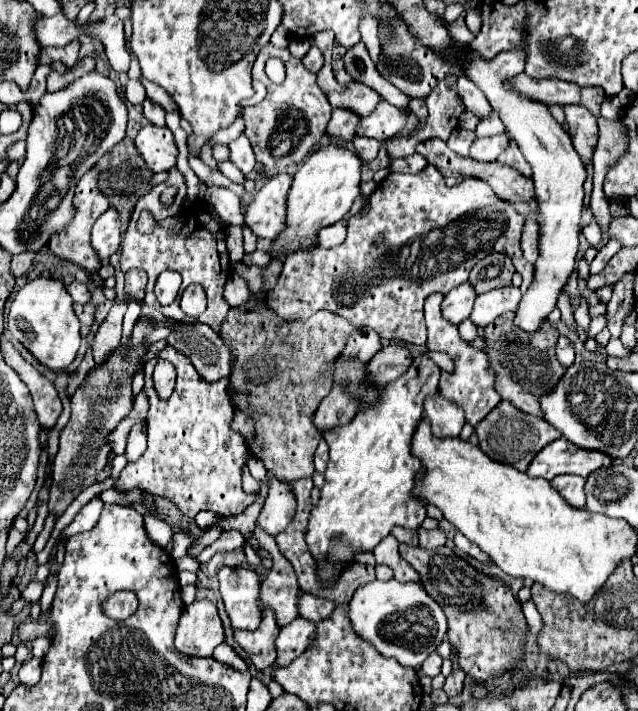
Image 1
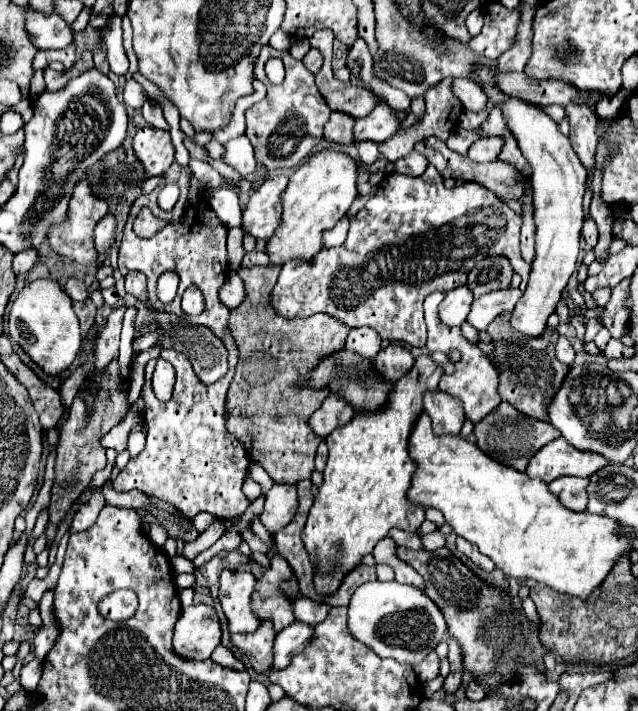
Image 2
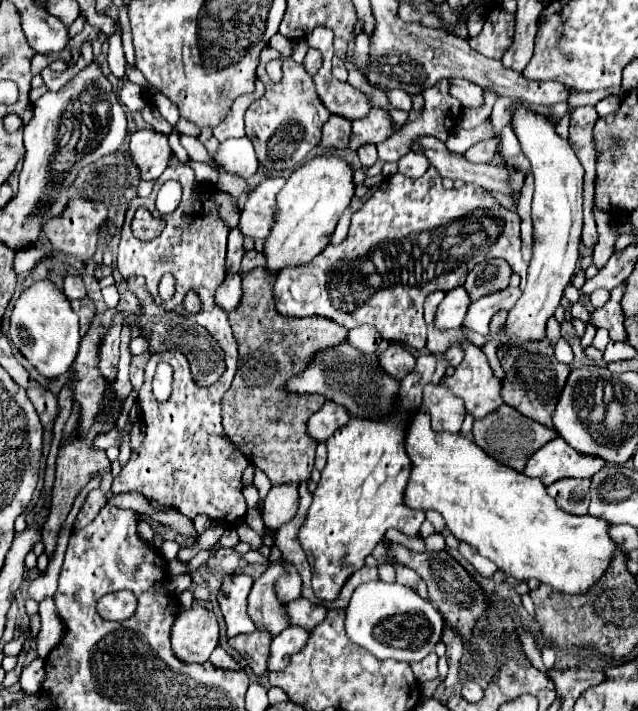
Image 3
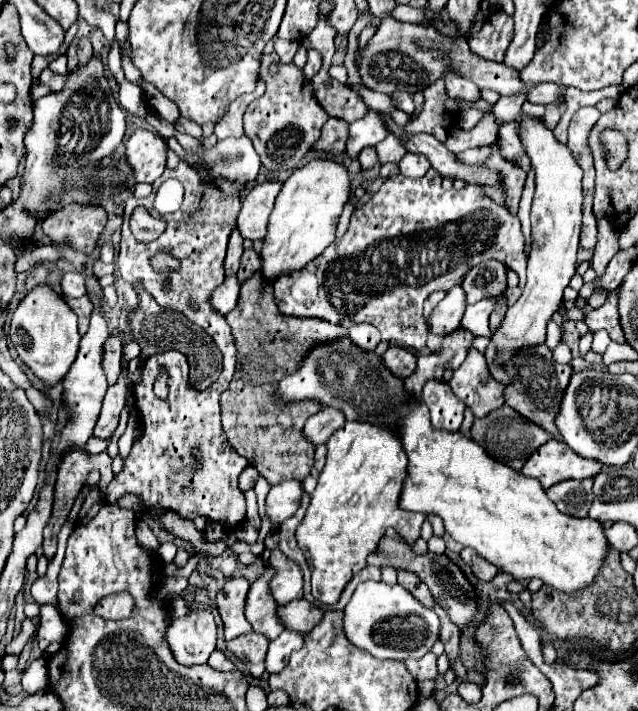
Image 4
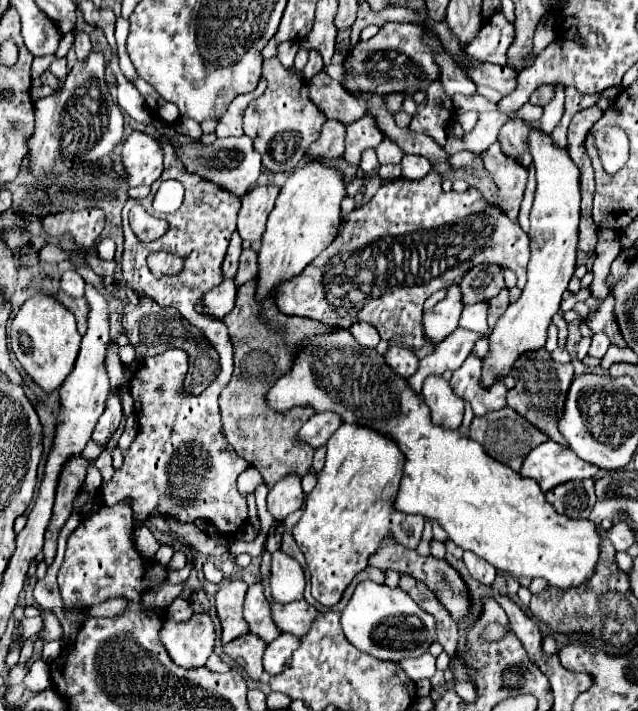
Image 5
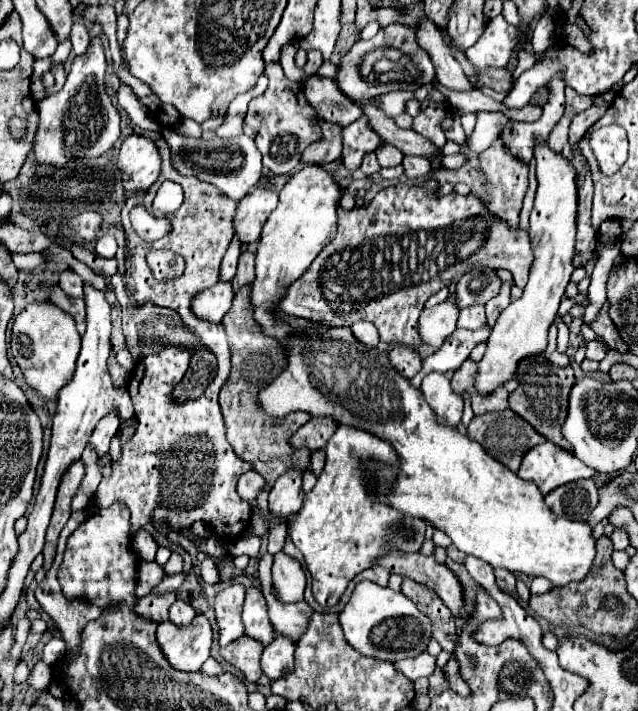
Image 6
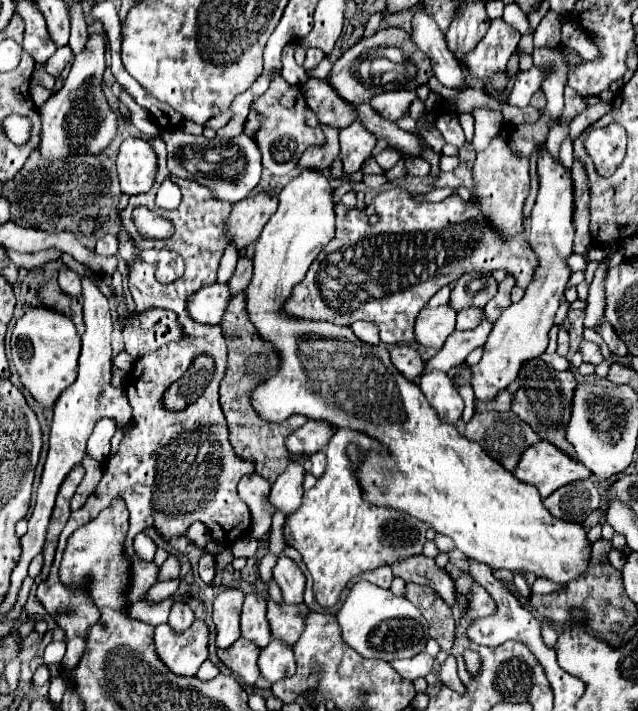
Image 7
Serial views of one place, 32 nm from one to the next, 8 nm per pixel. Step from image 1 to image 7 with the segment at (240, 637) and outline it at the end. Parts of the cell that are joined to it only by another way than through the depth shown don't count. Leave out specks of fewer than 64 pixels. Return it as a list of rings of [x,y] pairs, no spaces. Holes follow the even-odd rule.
[[[238,638],[232,646],[220,650],[218,656],[228,668],[238,672],[246,684],[254,684],[260,678],[260,668],[258,668],[260,648],[254,642]]]

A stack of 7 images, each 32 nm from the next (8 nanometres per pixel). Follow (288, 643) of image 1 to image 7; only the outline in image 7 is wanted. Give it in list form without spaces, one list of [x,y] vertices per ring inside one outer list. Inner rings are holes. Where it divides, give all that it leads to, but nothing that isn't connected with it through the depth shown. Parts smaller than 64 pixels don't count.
[[[272,640],[272,644],[260,652],[260,672],[270,684],[282,680],[284,676],[292,676],[294,668],[292,646],[282,640]]]

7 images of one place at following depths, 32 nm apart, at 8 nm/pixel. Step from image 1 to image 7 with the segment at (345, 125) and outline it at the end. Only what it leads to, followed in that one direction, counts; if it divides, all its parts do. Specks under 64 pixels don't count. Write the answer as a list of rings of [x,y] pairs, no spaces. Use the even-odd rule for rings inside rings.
[[[326,124],[320,126],[324,136],[326,136],[326,142],[320,144],[320,146],[312,146],[308,148],[302,158],[298,160],[298,166],[300,168],[328,168],[332,164],[332,160],[340,154],[340,142],[338,142],[338,134],[340,130],[336,128],[330,128]]]

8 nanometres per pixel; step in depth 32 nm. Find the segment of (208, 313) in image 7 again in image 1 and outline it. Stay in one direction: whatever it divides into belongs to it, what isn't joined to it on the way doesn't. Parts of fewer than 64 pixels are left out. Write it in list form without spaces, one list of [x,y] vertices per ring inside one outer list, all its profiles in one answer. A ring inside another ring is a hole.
[[[232,276],[224,288],[224,298],[230,306],[242,306],[250,300],[250,288],[248,282],[240,276]]]

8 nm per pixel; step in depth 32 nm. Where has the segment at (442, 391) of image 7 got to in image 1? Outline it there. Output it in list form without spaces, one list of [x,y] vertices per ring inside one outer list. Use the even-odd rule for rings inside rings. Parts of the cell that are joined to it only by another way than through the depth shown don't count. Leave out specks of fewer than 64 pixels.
[[[434,394],[434,396],[426,398],[424,410],[426,410],[426,416],[430,420],[432,434],[436,438],[456,438],[456,436],[460,436],[460,430],[466,424],[464,410],[460,406],[442,400],[440,394]]]

